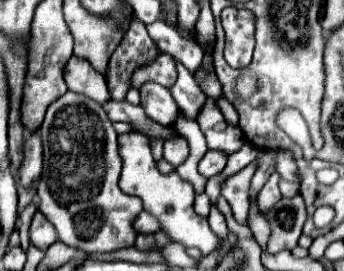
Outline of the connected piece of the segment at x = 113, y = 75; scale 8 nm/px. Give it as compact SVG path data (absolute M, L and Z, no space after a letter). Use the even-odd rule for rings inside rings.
M132 18L130 28L126 30L120 46L114 50L106 70L106 82L112 100L126 100L126 94L132 88L134 70L150 66L152 62L156 62L158 56L160 50L148 36L146 26L138 18Z

